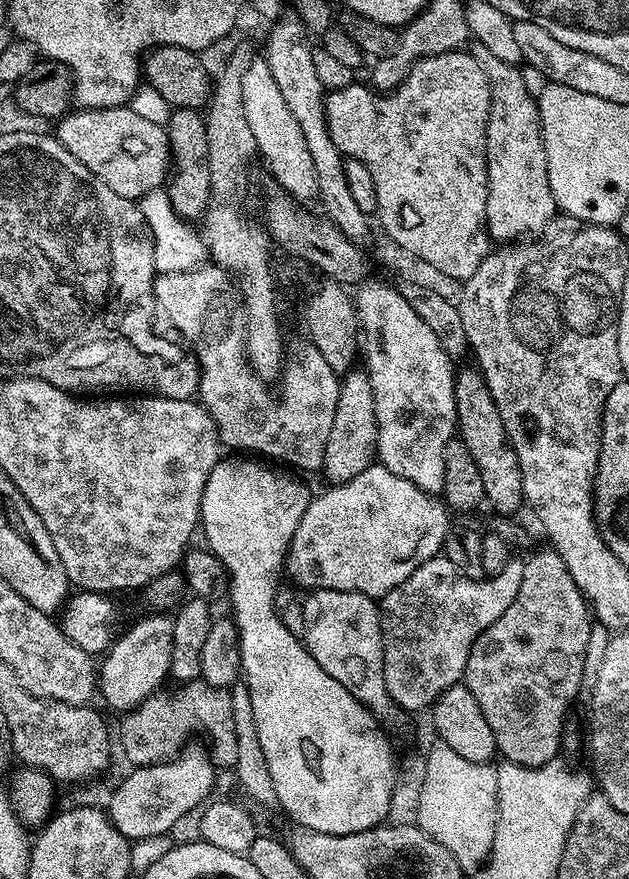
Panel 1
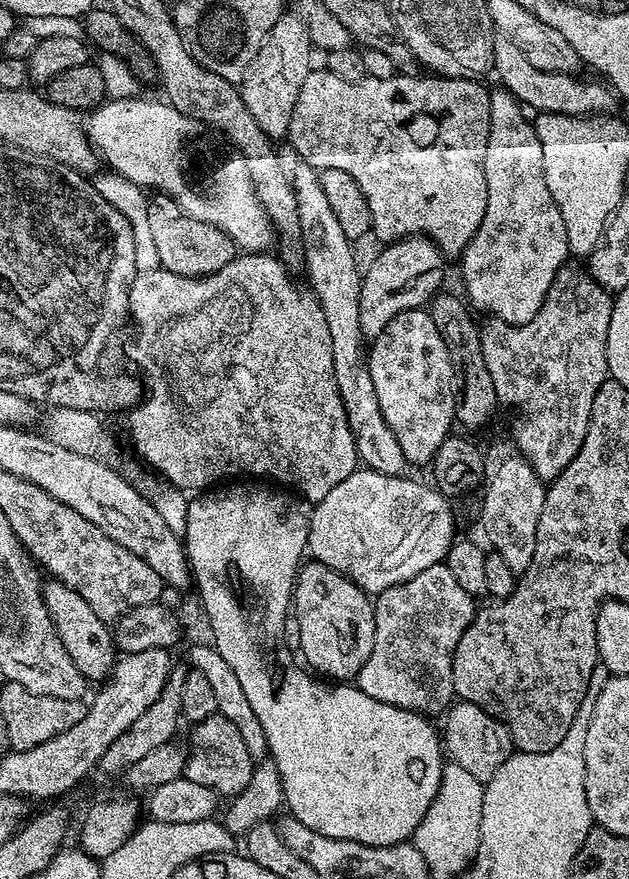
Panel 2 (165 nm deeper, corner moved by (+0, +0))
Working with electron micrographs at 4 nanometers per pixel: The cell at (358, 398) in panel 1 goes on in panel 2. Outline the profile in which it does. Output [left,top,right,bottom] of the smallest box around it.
[358,236,446,342]

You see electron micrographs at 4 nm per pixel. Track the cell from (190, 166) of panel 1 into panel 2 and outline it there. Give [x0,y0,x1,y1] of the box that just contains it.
[146,194,238,276]

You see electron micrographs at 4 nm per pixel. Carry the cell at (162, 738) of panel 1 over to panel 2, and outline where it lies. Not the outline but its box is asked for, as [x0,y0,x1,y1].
[183,714,254,798]

